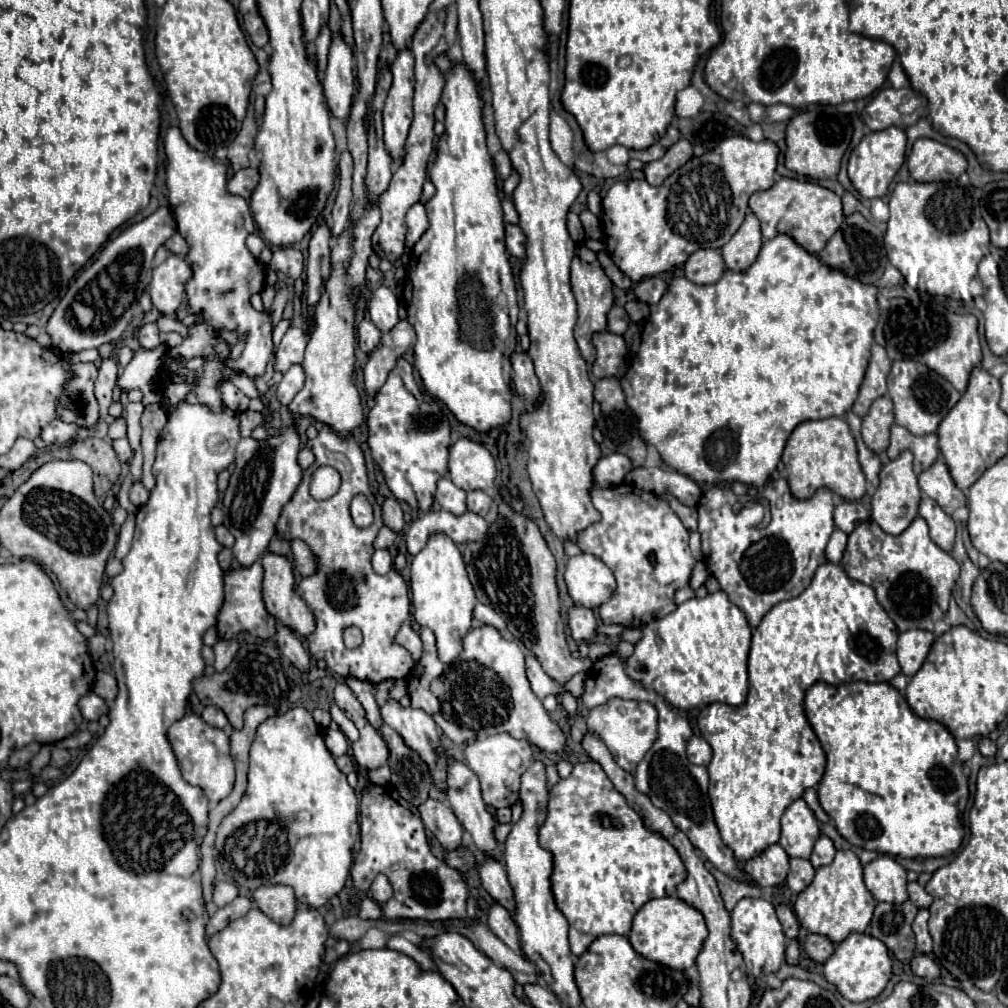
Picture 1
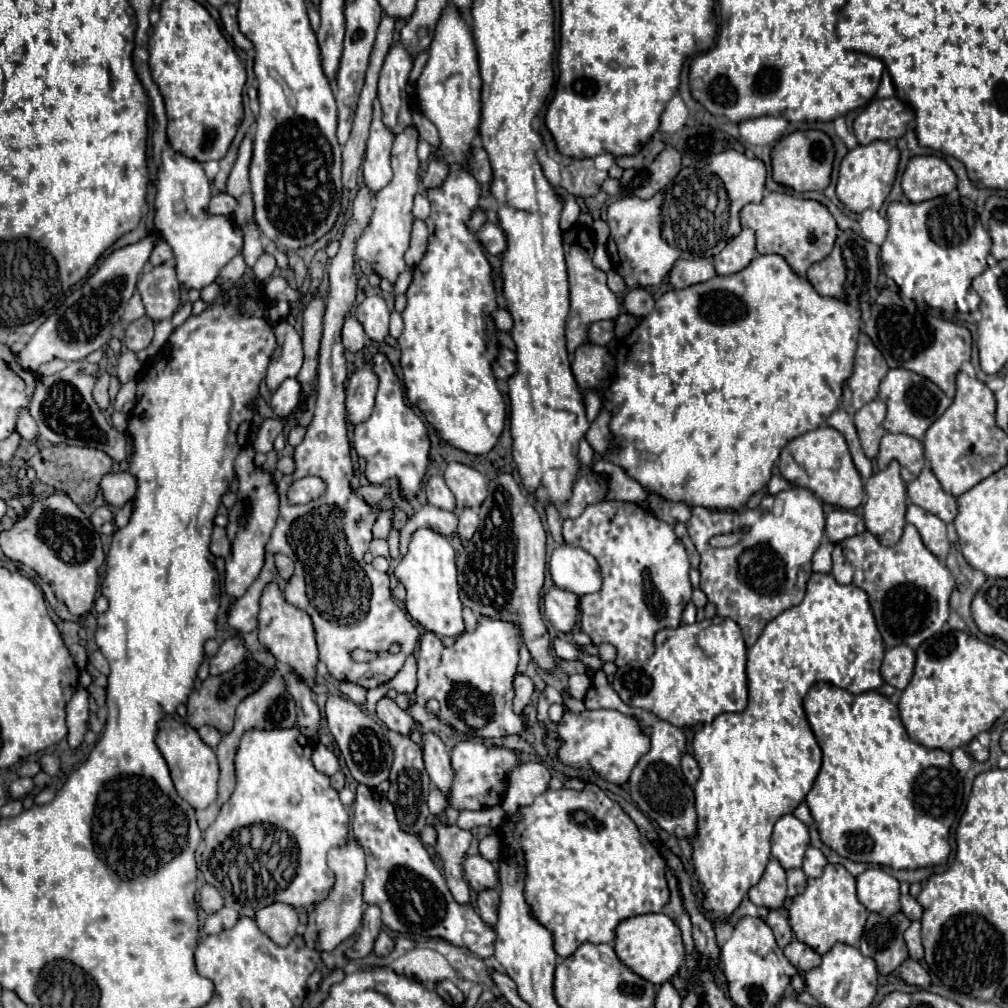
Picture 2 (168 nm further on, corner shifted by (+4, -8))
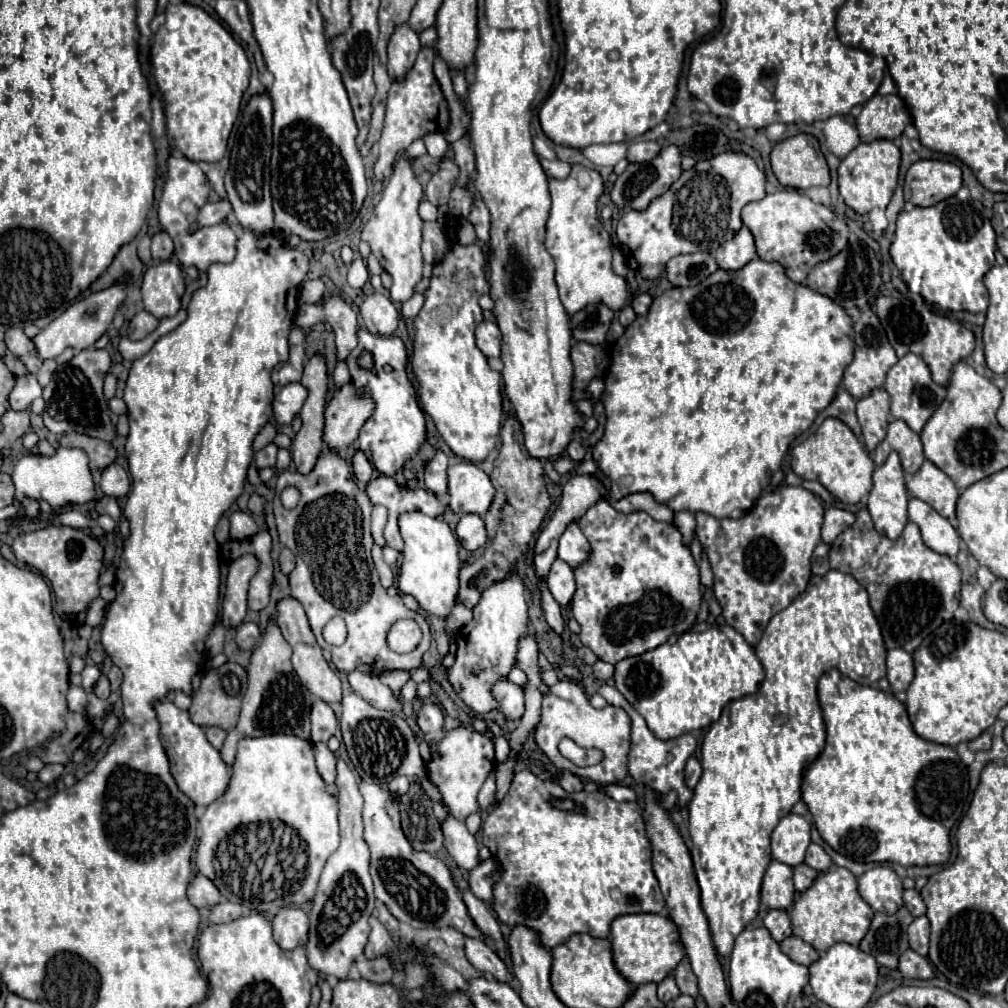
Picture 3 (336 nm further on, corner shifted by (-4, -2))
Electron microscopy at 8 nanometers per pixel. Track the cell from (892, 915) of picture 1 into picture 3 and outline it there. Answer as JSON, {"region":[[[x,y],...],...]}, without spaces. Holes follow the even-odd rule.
{"region":[[[906,907],[894,915],[876,913],[866,937],[860,943],[860,949],[874,955],[880,967],[896,969],[900,955],[908,949],[906,929],[910,923],[912,915]]]}

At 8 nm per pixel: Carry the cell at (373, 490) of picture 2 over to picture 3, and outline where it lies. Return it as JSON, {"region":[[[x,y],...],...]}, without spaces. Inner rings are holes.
{"region":[[[358,451],[358,453],[354,455],[354,459],[352,459],[352,469],[354,469],[354,475],[356,475],[356,479],[358,479],[358,481],[368,483],[368,481],[372,479],[374,469],[372,469],[370,461],[364,457],[364,453],[362,453],[362,451]]]}

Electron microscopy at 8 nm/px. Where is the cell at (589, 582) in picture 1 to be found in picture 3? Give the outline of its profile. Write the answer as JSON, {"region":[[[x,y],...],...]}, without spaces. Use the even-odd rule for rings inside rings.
{"region":[[[570,523],[564,535],[560,537],[560,547],[558,547],[558,557],[566,561],[572,569],[580,567],[580,563],[588,561],[588,555],[592,553],[588,539],[580,531],[576,523]]]}

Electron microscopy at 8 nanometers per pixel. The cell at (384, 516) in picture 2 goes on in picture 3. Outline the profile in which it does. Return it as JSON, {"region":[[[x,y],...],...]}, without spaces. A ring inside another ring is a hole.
{"region":[[[378,477],[368,483],[368,497],[372,503],[382,503],[388,509],[388,523],[384,527],[386,545],[402,549],[404,541],[400,537],[398,517],[404,511],[422,511],[430,517],[440,517],[446,505],[432,493],[424,489],[406,489],[398,485],[392,477]]]}

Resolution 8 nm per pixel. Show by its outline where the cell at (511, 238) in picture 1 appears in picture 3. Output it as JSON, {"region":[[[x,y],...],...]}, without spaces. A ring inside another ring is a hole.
{"region":[[[480,199],[474,201],[474,209],[472,209],[468,221],[474,225],[478,239],[484,241],[484,243],[488,243],[488,235],[490,235],[490,215],[488,215],[488,207]]]}

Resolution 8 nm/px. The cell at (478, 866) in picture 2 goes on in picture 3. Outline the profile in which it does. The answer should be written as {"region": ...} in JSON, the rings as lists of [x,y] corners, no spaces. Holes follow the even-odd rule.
{"region":[[[448,815],[446,821],[442,823],[442,833],[444,833],[444,847],[454,857],[460,869],[472,871],[472,867],[480,865],[476,839],[462,821]]]}

